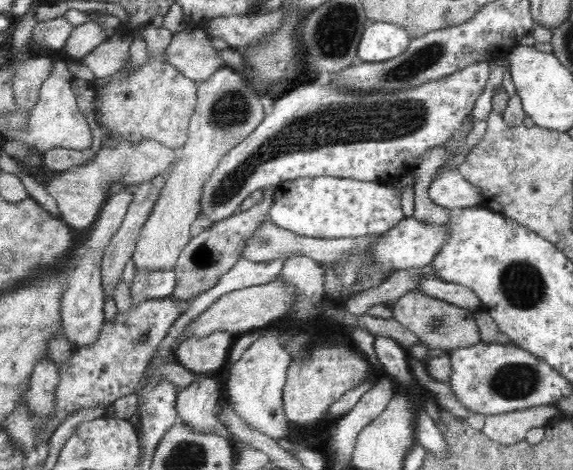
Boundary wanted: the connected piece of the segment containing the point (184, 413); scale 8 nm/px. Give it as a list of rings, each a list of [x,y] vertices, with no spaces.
[[[213,372],[196,374],[192,384],[178,391],[177,414],[179,421],[190,427],[191,431],[219,434],[231,444],[230,431],[217,420],[215,414],[219,397],[221,387]]]

